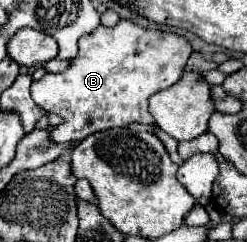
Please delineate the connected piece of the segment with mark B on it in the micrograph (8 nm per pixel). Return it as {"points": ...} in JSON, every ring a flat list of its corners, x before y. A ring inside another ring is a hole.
{"points":[[120,20,116,26,98,26,88,36,80,38,78,56,70,62,70,66,62,72,46,72,42,80,32,84,32,98,38,106,46,112,54,112,64,118,64,122,50,132,50,140,56,144,78,144,86,136,108,130,108,128,126,128,134,122,138,124,154,124,148,112,148,98,160,90,170,88,176,84,184,72,186,60,192,54,192,46,184,36,162,32,162,30,148,30,138,26,132,20]]}

